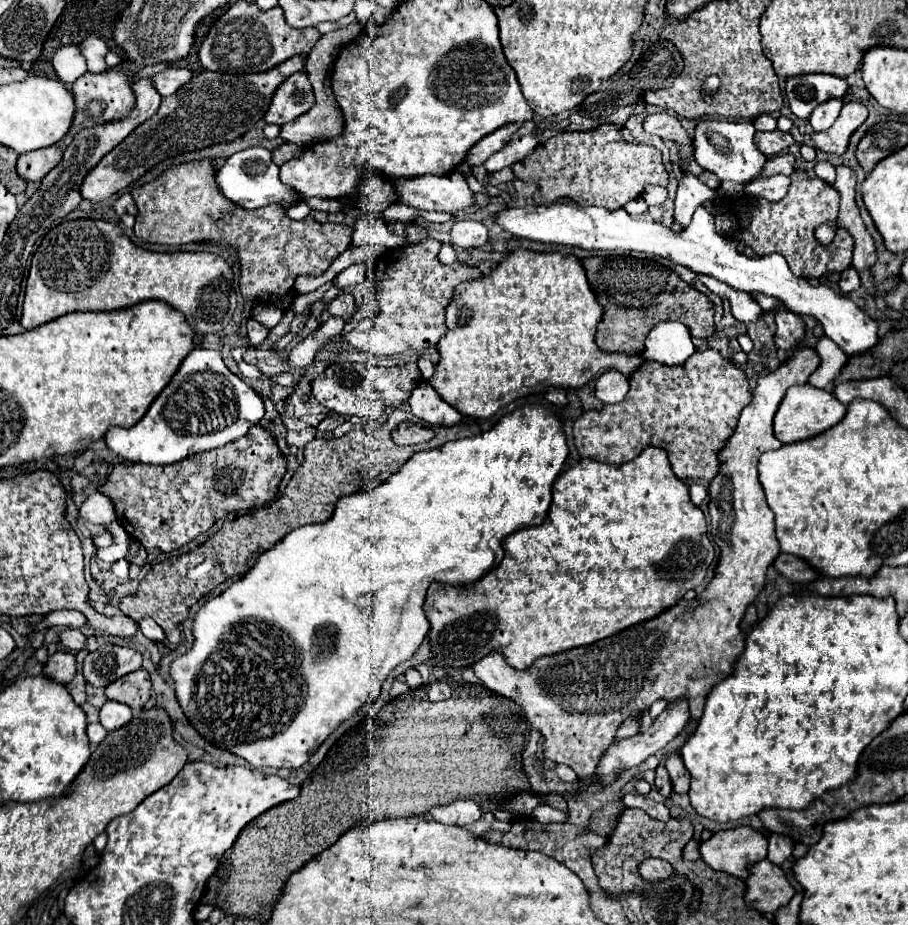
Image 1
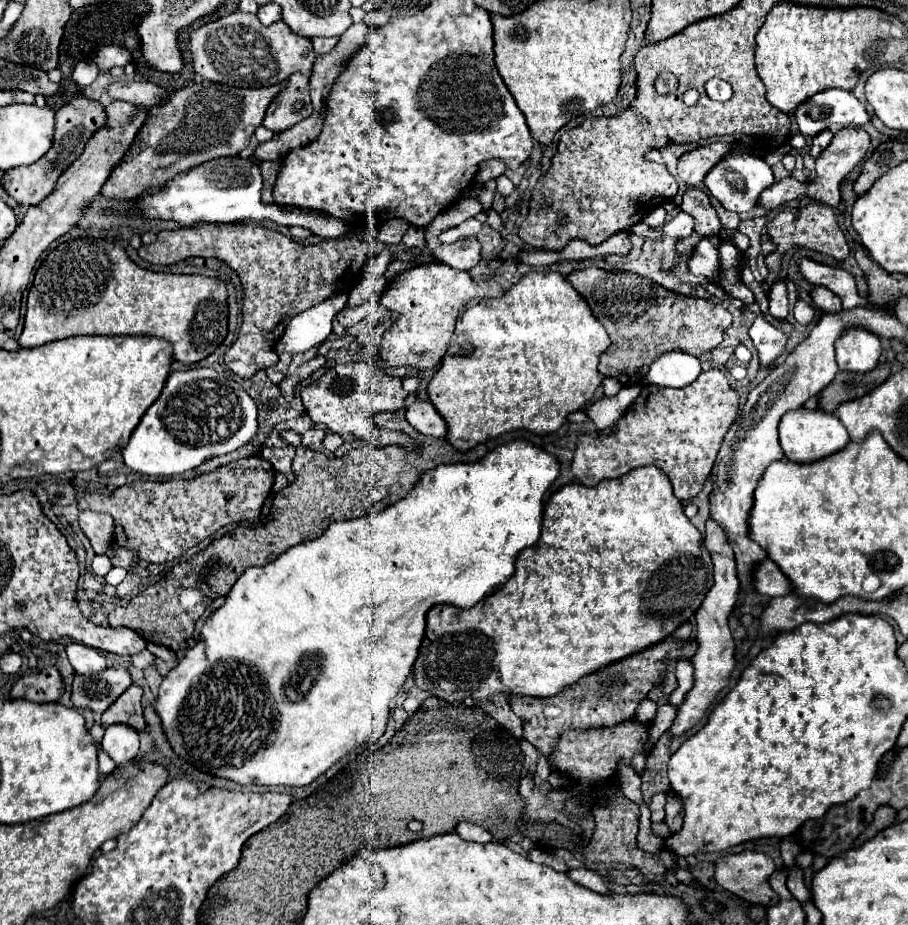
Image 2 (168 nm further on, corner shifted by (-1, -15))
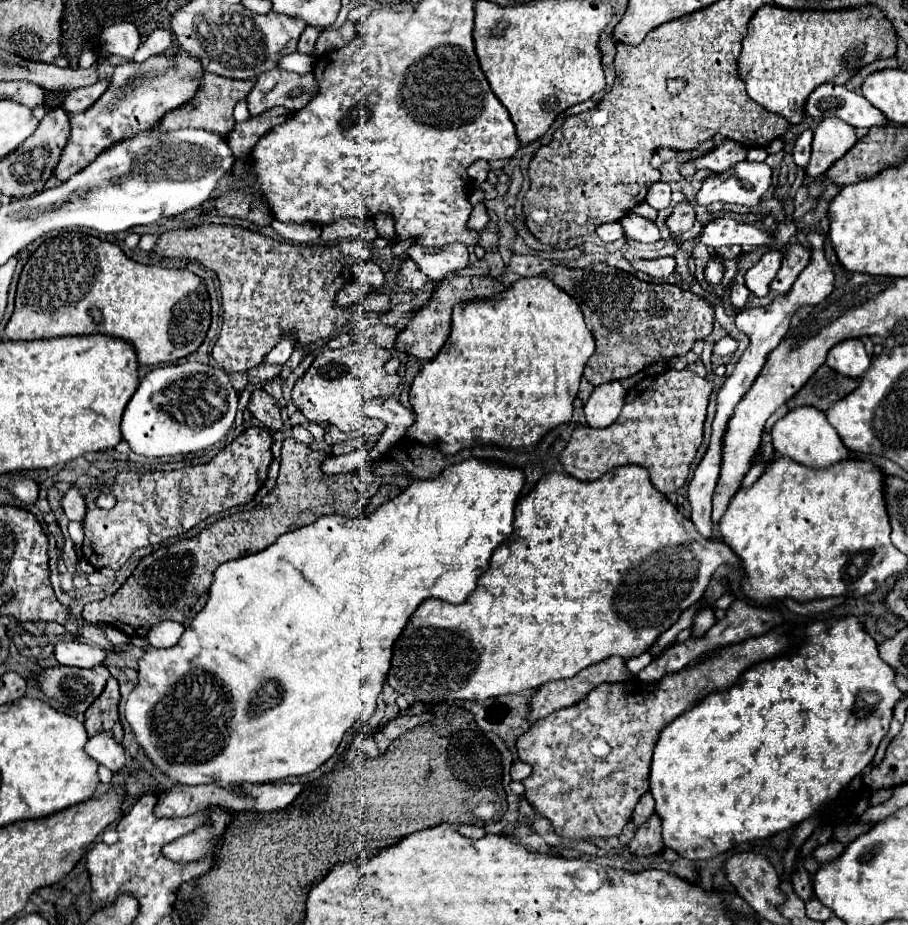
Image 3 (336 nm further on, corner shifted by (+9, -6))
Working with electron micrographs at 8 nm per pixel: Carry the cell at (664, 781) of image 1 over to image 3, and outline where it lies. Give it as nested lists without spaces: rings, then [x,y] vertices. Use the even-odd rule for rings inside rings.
[[[644,793],[634,809],[634,815],[632,815],[632,823],[634,825],[642,825],[648,821],[648,817],[654,813],[654,799],[650,793]]]

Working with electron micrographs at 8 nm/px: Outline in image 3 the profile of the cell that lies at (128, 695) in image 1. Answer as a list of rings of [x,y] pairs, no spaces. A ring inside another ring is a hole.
[[[114,677],[108,679],[102,695],[88,707],[86,715],[86,731],[90,737],[110,731],[118,743],[122,741],[122,725],[118,719],[118,701],[120,701],[120,691],[118,691],[118,681]]]

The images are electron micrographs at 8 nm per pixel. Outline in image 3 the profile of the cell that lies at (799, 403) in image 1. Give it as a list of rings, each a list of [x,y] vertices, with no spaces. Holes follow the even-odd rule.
[[[796,407],[788,411],[780,421],[776,421],[772,427],[772,445],[778,455],[790,457],[796,463],[812,469],[826,469],[850,457],[850,451],[844,447],[836,429],[828,423],[826,415],[822,411],[816,411],[814,407]]]

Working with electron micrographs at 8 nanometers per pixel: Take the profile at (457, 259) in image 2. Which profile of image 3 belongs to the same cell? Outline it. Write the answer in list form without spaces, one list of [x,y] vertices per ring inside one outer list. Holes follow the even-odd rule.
[[[452,243],[442,249],[414,245],[408,249],[408,255],[432,281],[442,281],[446,275],[460,273],[464,267],[468,267],[468,249],[460,243]]]

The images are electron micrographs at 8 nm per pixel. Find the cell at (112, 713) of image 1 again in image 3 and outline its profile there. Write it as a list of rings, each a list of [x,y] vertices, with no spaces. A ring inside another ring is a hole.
[[[100,733],[90,737],[86,743],[86,753],[98,763],[108,767],[110,771],[120,771],[124,767],[124,749],[112,739],[108,733]]]

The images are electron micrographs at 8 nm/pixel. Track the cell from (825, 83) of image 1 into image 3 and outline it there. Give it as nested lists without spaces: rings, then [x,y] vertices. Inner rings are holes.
[[[824,83],[806,101],[808,117],[838,117],[852,127],[884,127],[888,119],[868,103],[864,95],[848,91],[844,85]]]

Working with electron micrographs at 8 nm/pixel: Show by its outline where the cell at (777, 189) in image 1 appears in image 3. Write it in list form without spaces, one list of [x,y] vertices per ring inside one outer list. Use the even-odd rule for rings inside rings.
[[[836,117],[822,119],[814,131],[812,157],[806,173],[816,177],[828,171],[828,167],[838,161],[856,143],[856,129]]]

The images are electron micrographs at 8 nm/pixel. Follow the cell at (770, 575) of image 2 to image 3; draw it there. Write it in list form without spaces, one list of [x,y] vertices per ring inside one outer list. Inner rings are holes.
[[[640,465],[616,467],[610,473],[606,473],[604,477],[600,477],[598,481],[590,481],[590,483],[578,481],[572,475],[564,475],[564,473],[548,473],[534,485],[534,489],[528,495],[518,499],[516,509],[514,509],[514,533],[504,543],[500,543],[500,547],[496,547],[496,551],[490,559],[488,571],[484,571],[484,575],[480,575],[480,579],[476,583],[478,587],[470,593],[470,597],[462,605],[448,605],[442,599],[426,599],[412,613],[410,621],[406,623],[404,631],[400,633],[400,637],[394,643],[392,665],[390,665],[386,683],[400,695],[406,695],[406,697],[412,695],[412,701],[418,701],[424,705],[452,703],[456,699],[484,701],[484,699],[490,699],[496,695],[538,689],[540,685],[544,685],[548,681],[568,679],[568,677],[580,673],[582,669],[586,669],[588,665],[598,663],[610,655],[618,655],[624,659],[636,657],[636,655],[644,653],[648,649],[648,645],[652,645],[660,633],[670,629],[682,611],[686,611],[690,605],[700,601],[712,573],[720,565],[734,565],[740,569],[740,561],[732,553],[732,549],[728,549],[728,545],[724,545],[720,541],[712,543],[712,541],[704,539],[696,531],[694,523],[688,517],[684,517],[660,491],[654,489],[654,485],[650,483],[648,471],[644,467],[640,467]]]

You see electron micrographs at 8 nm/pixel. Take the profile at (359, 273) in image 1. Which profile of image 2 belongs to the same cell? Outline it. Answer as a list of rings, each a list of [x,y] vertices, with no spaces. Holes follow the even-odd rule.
[[[340,292],[338,296],[332,296],[330,300],[316,304],[314,308],[308,308],[306,312],[294,316],[286,326],[280,342],[276,344],[276,352],[296,354],[306,352],[316,344],[322,344],[330,336],[332,320],[346,306],[346,300],[348,294]]]

